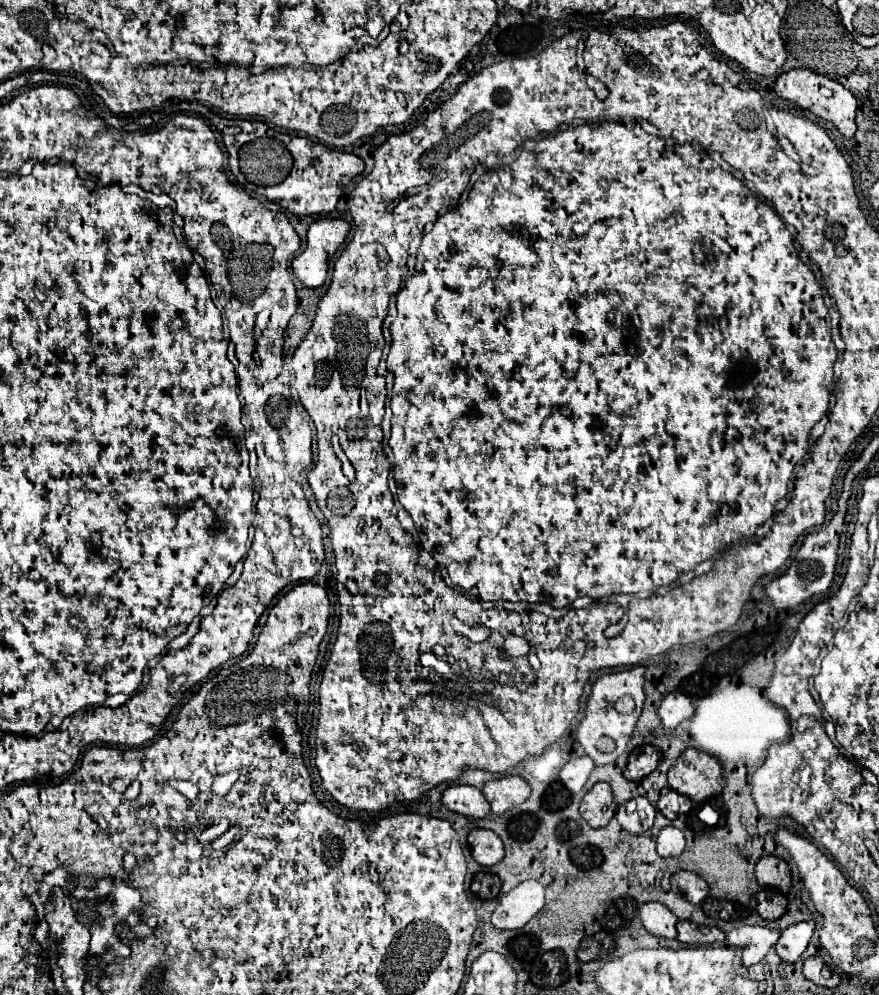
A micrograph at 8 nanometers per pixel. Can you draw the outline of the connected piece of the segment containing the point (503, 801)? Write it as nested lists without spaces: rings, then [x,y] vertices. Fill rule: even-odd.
[[[510,775],[510,777],[500,777],[500,779],[488,781],[484,785],[482,793],[488,799],[492,813],[504,813],[506,809],[520,805],[528,799],[530,785],[522,777]]]

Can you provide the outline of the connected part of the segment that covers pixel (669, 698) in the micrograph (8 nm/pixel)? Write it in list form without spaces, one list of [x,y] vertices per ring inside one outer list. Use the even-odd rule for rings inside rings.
[[[680,691],[668,693],[658,707],[658,717],[664,729],[674,729],[678,723],[682,723],[692,715],[694,715],[694,705]]]

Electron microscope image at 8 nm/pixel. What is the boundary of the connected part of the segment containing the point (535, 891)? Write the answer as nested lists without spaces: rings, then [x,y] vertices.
[[[522,881],[518,887],[514,887],[510,893],[500,895],[498,907],[492,913],[492,925],[496,929],[520,929],[524,927],[540,909],[544,907],[544,887],[538,881]]]

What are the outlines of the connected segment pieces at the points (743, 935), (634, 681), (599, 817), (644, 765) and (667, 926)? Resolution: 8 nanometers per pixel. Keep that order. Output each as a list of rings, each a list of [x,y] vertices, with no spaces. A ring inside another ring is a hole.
[[[746,925],[736,927],[728,933],[728,943],[732,947],[742,949],[742,965],[750,967],[764,959],[768,949],[778,941],[780,933],[760,925]]]
[[[632,667],[632,669],[626,669],[626,671],[618,671],[618,673],[608,673],[608,675],[602,675],[596,679],[596,683],[592,685],[592,693],[586,701],[586,713],[584,713],[584,719],[580,721],[580,725],[576,727],[576,739],[578,743],[582,745],[582,749],[586,751],[586,755],[590,759],[594,759],[596,765],[606,765],[606,763],[612,763],[618,755],[624,753],[626,749],[626,743],[628,739],[632,737],[634,733],[634,727],[636,727],[636,721],[640,717],[640,711],[642,711],[642,703],[644,703],[644,667]],[[624,695],[630,695],[636,703],[634,711],[630,715],[622,715],[616,711],[614,703],[616,699],[624,697]],[[602,735],[608,735],[616,741],[616,749],[612,753],[600,753],[596,749],[596,741],[602,737]]]
[[[596,783],[582,799],[580,803],[580,815],[582,819],[598,829],[598,827],[604,827],[616,813],[616,803],[614,803],[614,797],[612,797],[612,789],[608,783]]]
[[[642,745],[632,751],[632,757],[628,759],[628,765],[624,767],[624,777],[628,781],[640,781],[646,775],[650,775],[658,763],[658,749],[652,745]]]
[[[646,903],[640,909],[640,921],[644,929],[656,937],[674,939],[676,937],[676,923],[678,917],[660,903]]]

